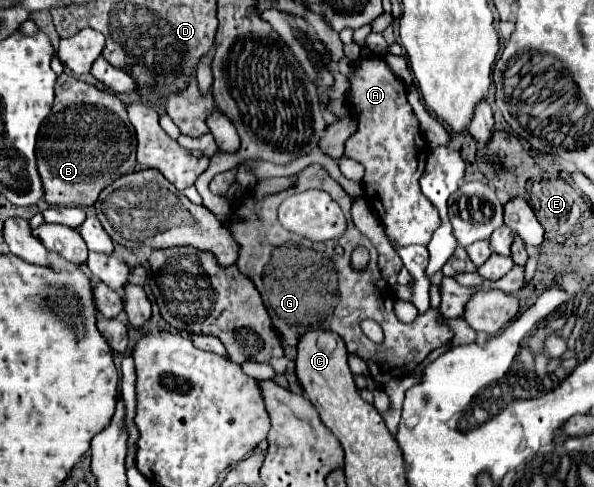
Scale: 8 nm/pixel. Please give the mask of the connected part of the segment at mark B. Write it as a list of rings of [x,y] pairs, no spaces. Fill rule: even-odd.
[[[62,73],[56,83],[56,101],[52,107],[52,115],[48,115],[40,127],[36,155],[38,155],[38,173],[42,175],[42,183],[46,187],[46,203],[48,205],[80,205],[90,207],[98,201],[102,189],[118,179],[120,175],[132,173],[136,169],[134,159],[134,127],[128,121],[126,107],[122,101],[108,91],[100,91],[76,77]]]

